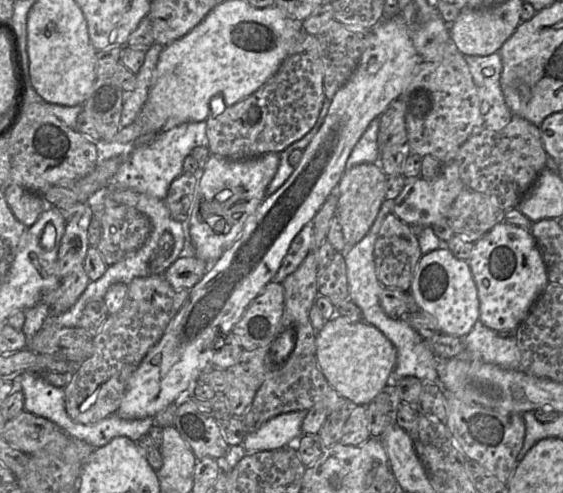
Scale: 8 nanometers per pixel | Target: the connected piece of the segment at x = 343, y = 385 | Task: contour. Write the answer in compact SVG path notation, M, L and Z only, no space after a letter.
M335 315L317 332L316 358L326 380L339 395L352 405L367 407L387 385L396 366L397 351L373 325Z

